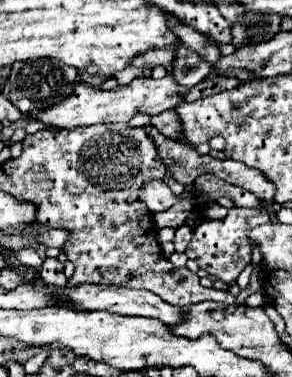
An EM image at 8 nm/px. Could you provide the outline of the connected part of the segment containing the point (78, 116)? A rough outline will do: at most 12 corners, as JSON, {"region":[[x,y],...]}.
{"region":[[135,77],[111,91],[77,83],[31,117],[61,129],[131,121],[183,103],[181,85]]}

